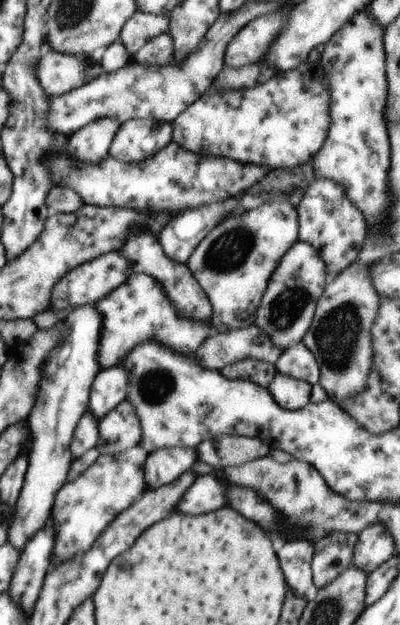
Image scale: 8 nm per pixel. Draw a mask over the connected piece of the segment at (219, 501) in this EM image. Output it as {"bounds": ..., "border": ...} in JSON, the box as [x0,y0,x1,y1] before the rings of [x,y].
{"bounds":[178,475,226,516],"border":[[[201,475],[194,478],[194,482],[182,492],[184,496],[178,502],[178,512],[186,512],[188,516],[202,515],[218,511],[226,505],[226,484],[218,477]]]}

